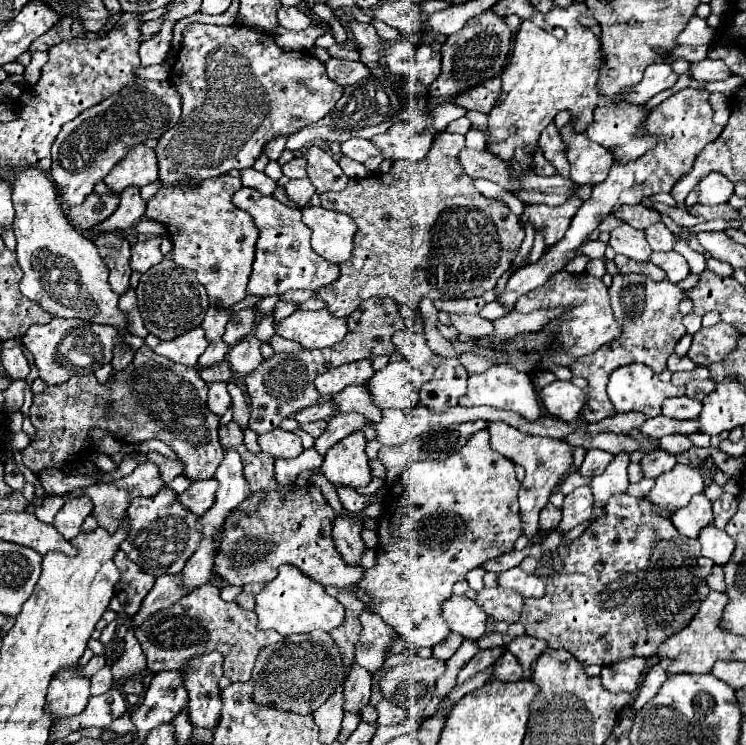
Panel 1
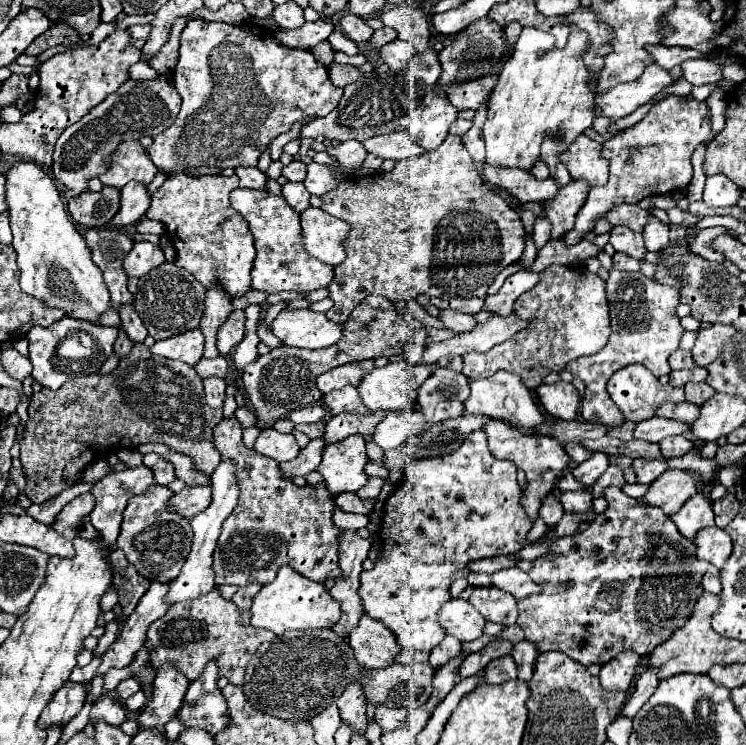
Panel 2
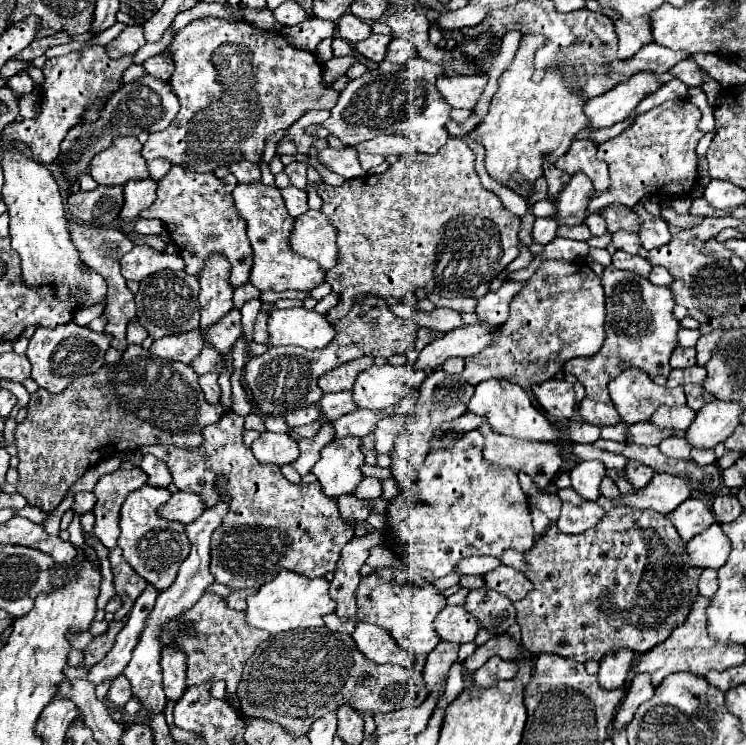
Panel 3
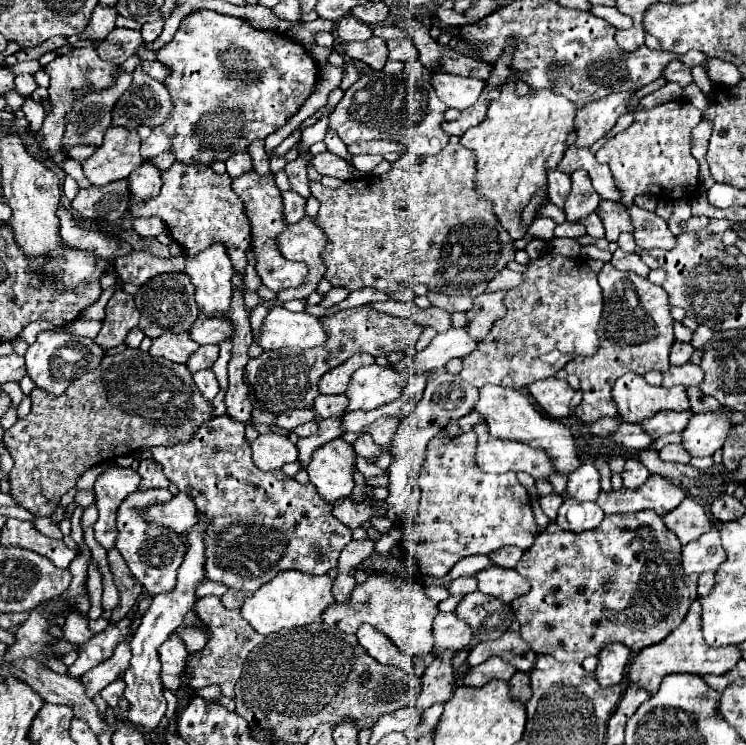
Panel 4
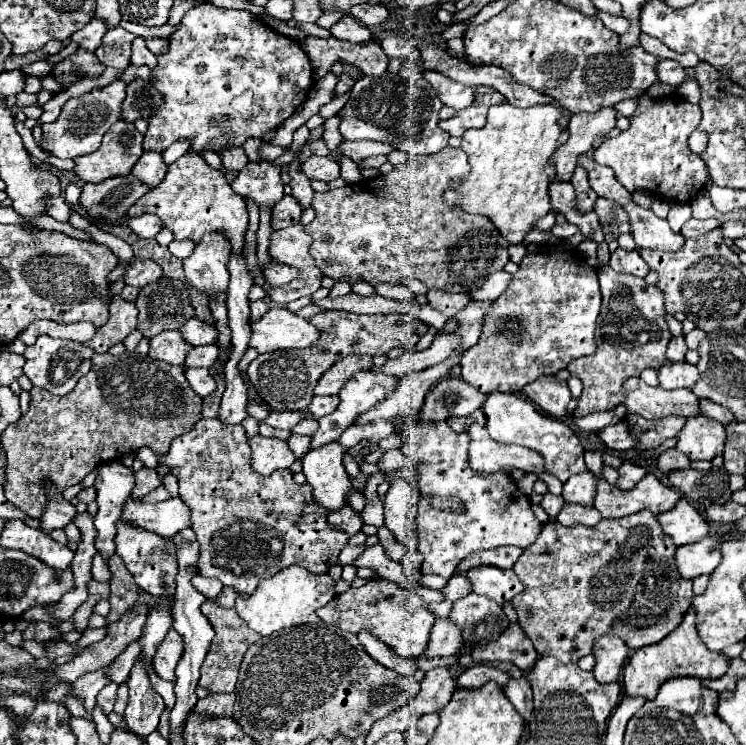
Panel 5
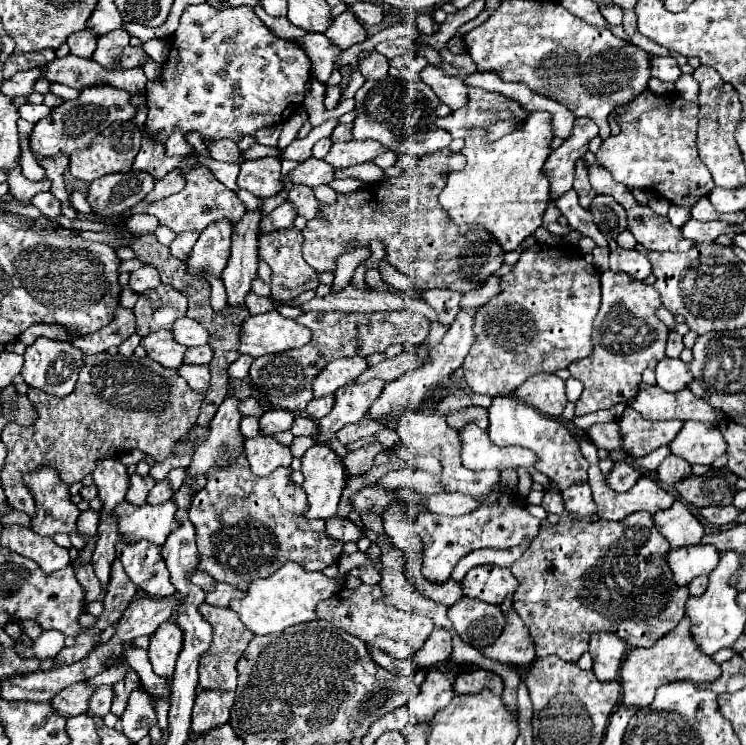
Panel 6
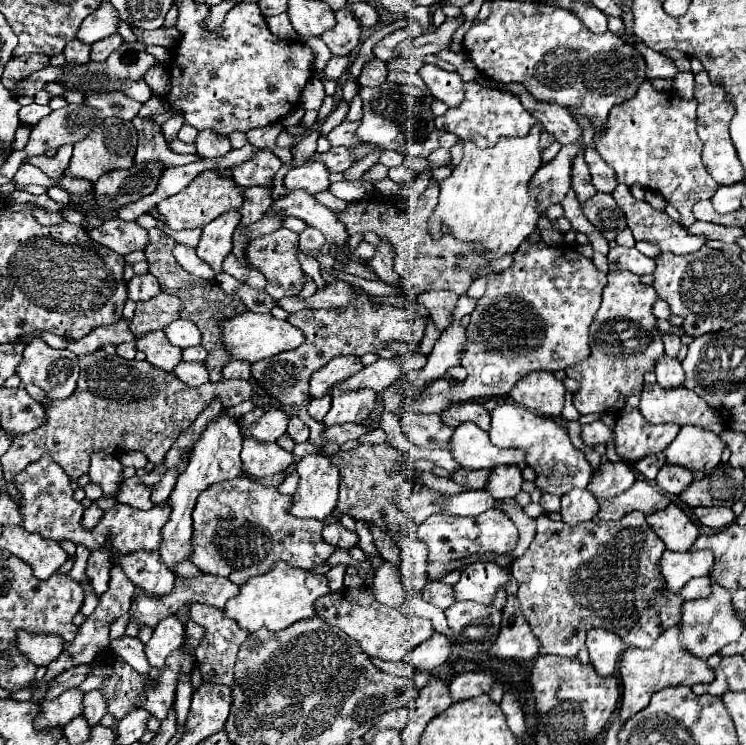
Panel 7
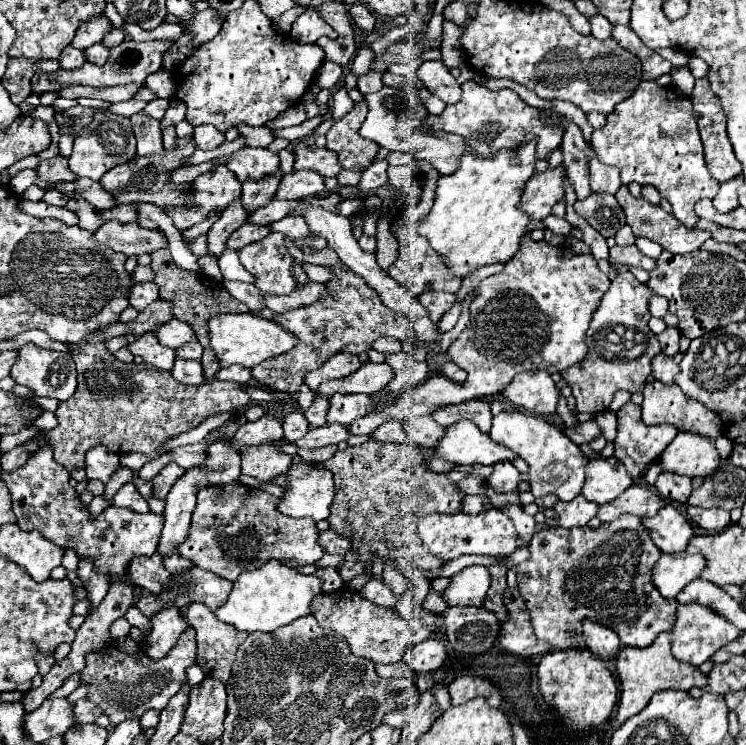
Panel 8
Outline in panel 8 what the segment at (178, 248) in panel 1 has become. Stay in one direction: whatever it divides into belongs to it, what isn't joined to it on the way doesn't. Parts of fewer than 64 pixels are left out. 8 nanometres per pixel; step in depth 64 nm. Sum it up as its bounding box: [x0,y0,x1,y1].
[166,166,242,232]

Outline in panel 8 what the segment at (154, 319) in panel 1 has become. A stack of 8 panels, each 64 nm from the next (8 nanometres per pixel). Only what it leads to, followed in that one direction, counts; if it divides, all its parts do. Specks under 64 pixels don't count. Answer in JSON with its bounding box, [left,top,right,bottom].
[100,298,174,337]

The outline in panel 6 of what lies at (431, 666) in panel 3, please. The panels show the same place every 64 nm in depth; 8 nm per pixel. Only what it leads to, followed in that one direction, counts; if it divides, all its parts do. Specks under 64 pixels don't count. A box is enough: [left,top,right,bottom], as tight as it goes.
[410,670,454,724]

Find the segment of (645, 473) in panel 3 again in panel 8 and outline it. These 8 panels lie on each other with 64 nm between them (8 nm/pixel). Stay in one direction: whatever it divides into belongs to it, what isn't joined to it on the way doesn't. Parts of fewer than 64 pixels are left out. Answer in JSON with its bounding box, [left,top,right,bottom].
[582,456,632,504]

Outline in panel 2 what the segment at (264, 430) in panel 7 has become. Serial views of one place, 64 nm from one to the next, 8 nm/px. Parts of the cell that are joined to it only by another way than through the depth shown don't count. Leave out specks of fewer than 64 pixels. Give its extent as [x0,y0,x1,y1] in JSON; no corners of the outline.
[288,404,326,424]

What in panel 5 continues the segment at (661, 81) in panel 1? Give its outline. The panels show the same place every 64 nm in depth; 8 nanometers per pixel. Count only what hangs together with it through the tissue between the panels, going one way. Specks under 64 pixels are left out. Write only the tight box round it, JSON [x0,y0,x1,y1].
[556,106,616,180]

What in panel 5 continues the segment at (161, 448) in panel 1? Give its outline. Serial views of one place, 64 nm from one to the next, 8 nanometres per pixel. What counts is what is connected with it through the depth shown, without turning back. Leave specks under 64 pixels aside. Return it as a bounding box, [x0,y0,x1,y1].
[158,418,350,594]

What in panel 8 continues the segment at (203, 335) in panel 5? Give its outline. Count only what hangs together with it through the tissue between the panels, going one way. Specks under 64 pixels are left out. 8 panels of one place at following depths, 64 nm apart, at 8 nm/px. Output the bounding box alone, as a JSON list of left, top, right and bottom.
[156,320,196,348]

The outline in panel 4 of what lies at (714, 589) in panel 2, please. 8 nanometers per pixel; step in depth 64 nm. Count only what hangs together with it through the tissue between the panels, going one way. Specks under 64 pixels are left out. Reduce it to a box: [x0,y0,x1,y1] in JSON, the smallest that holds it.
[698,572,714,596]

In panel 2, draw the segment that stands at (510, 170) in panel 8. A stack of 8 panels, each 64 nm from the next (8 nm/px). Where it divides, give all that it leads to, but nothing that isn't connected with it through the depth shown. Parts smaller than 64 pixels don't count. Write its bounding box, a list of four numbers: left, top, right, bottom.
[482,24,596,170]

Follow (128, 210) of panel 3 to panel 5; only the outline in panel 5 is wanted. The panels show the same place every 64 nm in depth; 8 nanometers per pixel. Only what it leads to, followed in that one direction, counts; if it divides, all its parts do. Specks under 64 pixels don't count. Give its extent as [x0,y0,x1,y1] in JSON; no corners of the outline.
[132,152,168,190]

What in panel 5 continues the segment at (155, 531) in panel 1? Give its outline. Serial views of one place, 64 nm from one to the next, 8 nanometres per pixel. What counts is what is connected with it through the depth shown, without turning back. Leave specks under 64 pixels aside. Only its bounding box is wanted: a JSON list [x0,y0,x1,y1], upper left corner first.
[116,486,178,596]

